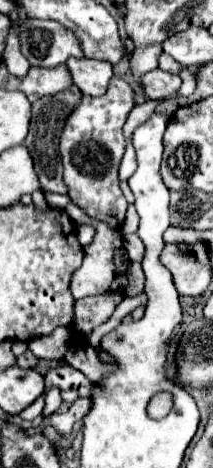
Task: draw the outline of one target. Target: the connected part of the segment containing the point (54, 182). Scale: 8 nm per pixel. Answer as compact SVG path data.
M71 86L55 96L47 96L41 98L33 104L33 114L31 114L31 126L29 126L29 134L25 138L25 146L35 162L35 170L39 176L39 182L43 188L53 188L53 190L65 190L67 194L67 186L63 182L63 164L61 164L61 154L59 154L59 136L65 124L65 118L73 112L73 108L81 102L81 90L77 86Z

